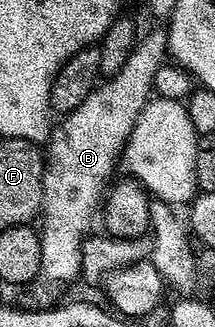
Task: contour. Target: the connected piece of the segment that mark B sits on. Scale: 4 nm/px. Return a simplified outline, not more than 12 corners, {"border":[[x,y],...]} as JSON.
{"border":[[144,33],[45,147],[38,309],[80,277],[95,208],[154,93]]}

